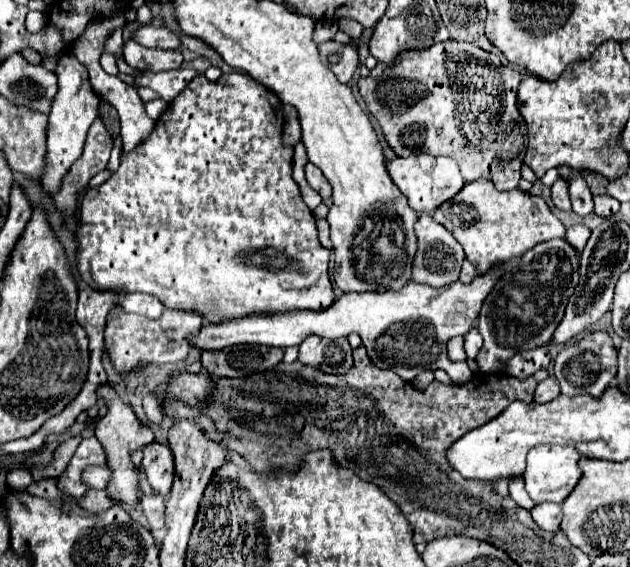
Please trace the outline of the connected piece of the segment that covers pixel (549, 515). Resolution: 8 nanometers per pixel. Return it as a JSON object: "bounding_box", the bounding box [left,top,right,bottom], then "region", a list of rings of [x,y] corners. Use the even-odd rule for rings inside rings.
{"bounding_box":[532,503,562,533],"region":[[[542,503],[532,509],[532,519],[540,529],[548,533],[558,533],[562,521],[562,509],[556,503]]]}

